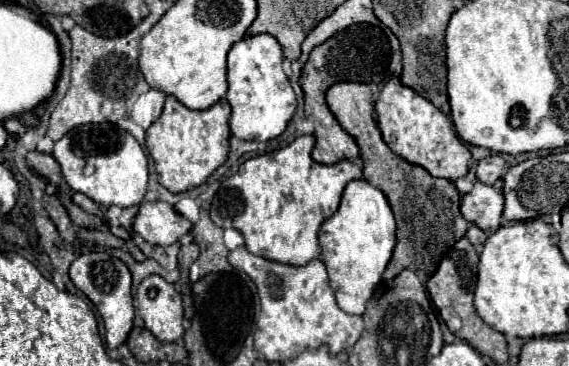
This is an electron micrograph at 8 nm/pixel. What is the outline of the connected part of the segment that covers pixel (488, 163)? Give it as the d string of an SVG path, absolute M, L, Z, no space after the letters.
M489 155L481 159L477 165L477 179L487 185L493 185L497 179L503 177L503 173L505 173L505 161L501 155Z

